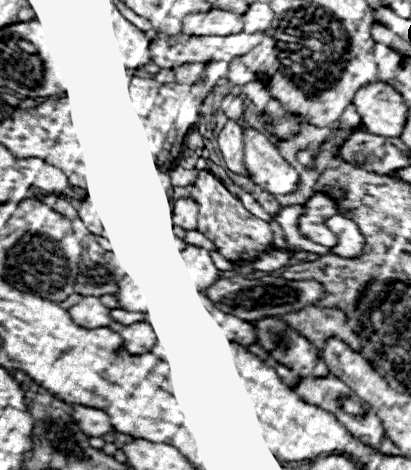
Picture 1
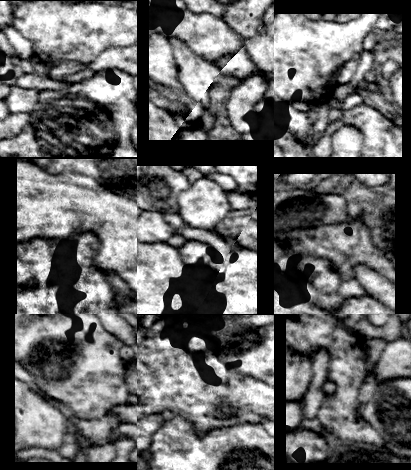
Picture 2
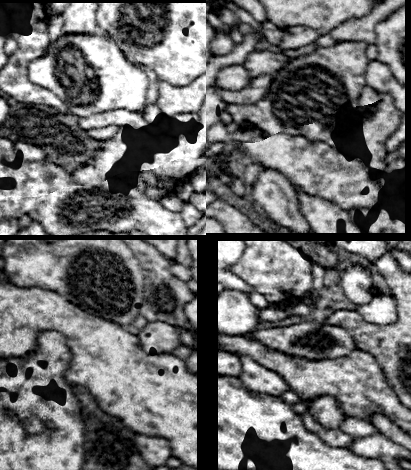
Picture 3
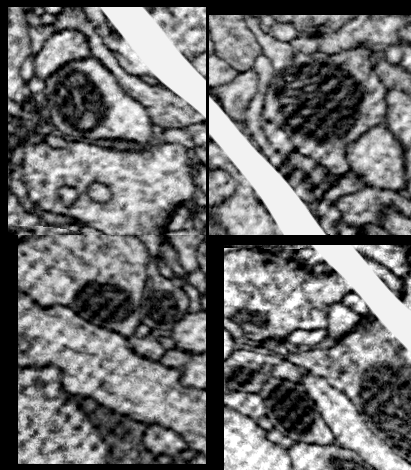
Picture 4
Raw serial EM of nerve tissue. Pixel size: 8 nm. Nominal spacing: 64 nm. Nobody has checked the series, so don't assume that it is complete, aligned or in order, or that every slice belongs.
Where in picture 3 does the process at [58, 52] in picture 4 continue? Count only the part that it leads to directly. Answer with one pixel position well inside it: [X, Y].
[81, 17]

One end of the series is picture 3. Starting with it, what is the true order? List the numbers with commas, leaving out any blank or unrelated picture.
3, 2, 1, 4

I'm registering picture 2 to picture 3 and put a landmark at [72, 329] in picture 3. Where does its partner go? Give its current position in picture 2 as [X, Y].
[104, 212]

